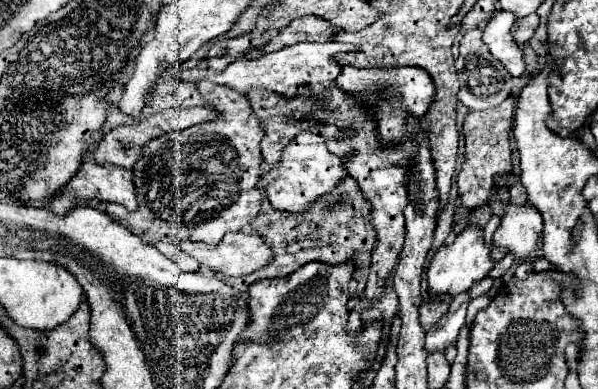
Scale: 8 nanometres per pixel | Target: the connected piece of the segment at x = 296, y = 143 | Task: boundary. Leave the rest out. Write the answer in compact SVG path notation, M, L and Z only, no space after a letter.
M301 131L291 143L281 151L281 161L259 179L259 189L267 191L269 203L279 211L303 213L317 197L329 193L345 177L343 161L325 147L325 137L313 131Z

